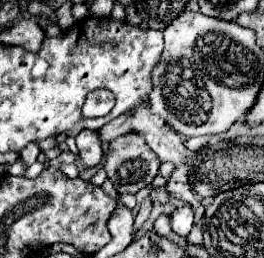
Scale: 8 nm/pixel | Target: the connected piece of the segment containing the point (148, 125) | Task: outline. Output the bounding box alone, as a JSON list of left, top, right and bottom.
[98,109,194,165]

